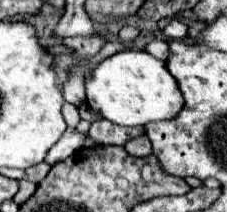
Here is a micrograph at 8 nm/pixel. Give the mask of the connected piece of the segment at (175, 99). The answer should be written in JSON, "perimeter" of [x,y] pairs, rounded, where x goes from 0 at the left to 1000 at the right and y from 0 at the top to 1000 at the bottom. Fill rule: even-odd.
{"perimeter":[[[551,231],[445,288],[383,382],[383,495],[445,552],[515,590],[648,590],[771,552],[806,505],[806,448],[771,363],[736,335],[727,288],[683,278],[648,241]]]}

